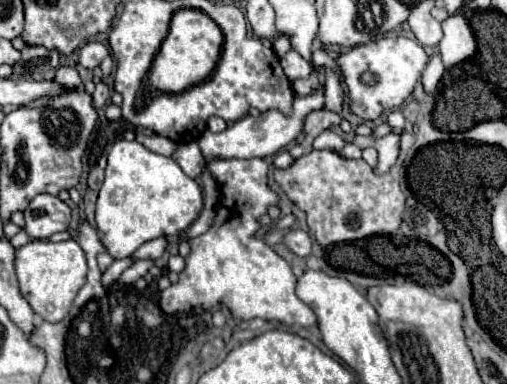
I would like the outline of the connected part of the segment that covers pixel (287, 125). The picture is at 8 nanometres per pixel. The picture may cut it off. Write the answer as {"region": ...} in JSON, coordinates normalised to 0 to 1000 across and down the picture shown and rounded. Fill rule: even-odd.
{"region":[[[631,224],[619,245],[611,250],[584,250],[580,255],[580,297],[568,307],[560,302],[556,292],[548,286],[529,286],[529,292],[517,292],[509,307],[497,307],[497,302],[481,302],[473,307],[469,318],[462,318],[458,328],[450,328],[442,344],[434,349],[422,349],[414,339],[402,339],[398,354],[387,365],[398,401],[402,401],[402,417],[406,422],[418,422],[426,411],[438,411],[438,417],[454,417],[454,411],[521,411],[521,406],[536,406],[544,401],[548,391],[556,391],[560,380],[568,380],[576,365],[584,365],[596,344],[596,328],[600,328],[600,307],[607,292],[623,286],[639,276],[639,224]]]}

